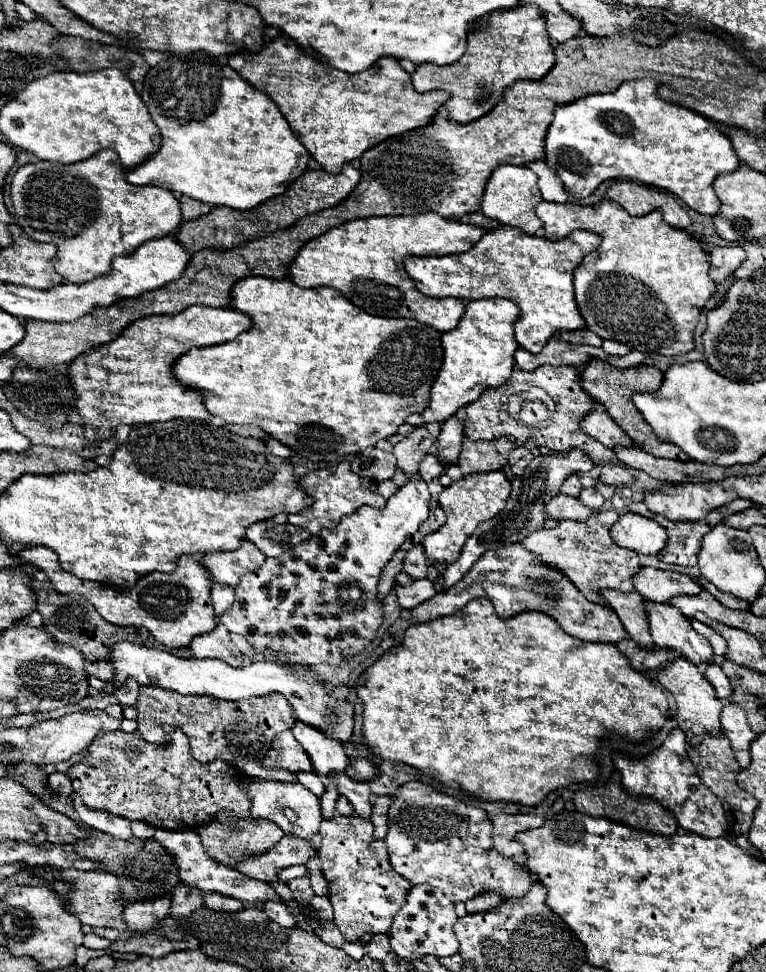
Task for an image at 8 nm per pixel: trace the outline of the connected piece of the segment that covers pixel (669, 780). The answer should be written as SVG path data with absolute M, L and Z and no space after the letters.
M674 729L666 743L644 759L628 759L622 755L614 757L616 769L622 773L622 781L632 795L650 797L662 807L666 807L678 821L684 831L702 835L702 837L724 837L726 817L722 801L702 783L696 775L696 767L686 757L686 735L680 729Z

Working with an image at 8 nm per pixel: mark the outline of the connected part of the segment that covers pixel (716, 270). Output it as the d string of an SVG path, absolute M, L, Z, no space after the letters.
M738 245L714 247L710 255L712 255L710 277L716 283L722 283L724 279L728 279L746 261L746 251L742 247L738 247Z

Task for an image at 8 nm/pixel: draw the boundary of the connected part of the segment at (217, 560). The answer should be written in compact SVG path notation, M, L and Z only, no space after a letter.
M248 539L242 541L240 549L232 553L206 553L202 557L202 565L210 571L216 583L238 587L244 573L254 571L264 563L266 555Z

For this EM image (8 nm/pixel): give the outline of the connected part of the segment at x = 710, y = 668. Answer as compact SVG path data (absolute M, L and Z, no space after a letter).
M708 663L704 675L706 675L708 681L714 685L716 695L718 695L720 699L728 699L728 697L732 695L734 689L732 689L732 685L730 685L730 679L722 673L722 667L720 667L718 663Z

